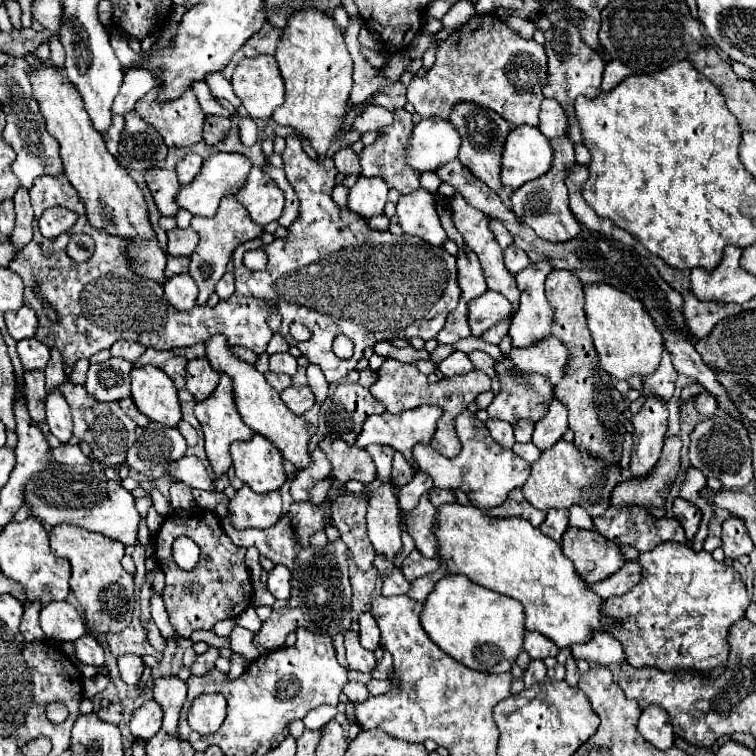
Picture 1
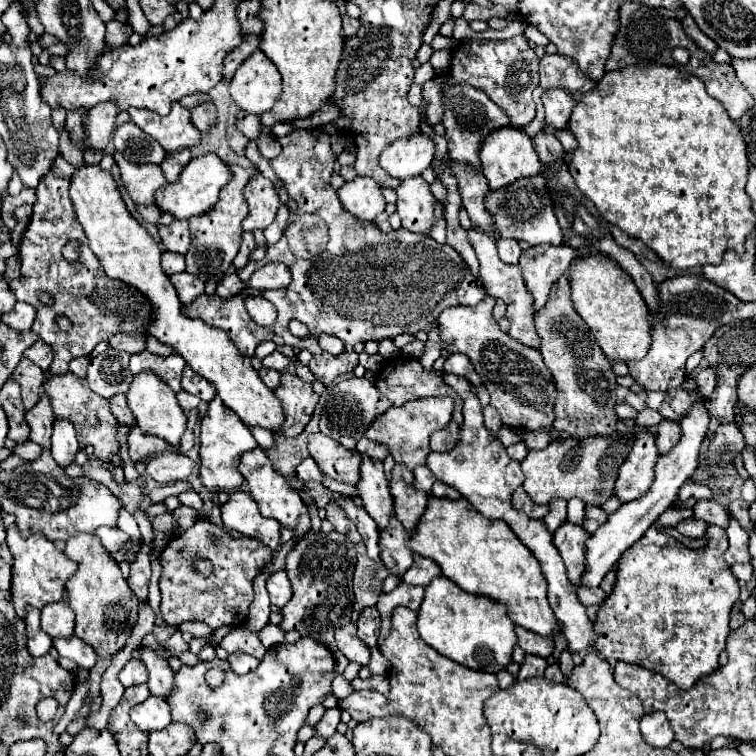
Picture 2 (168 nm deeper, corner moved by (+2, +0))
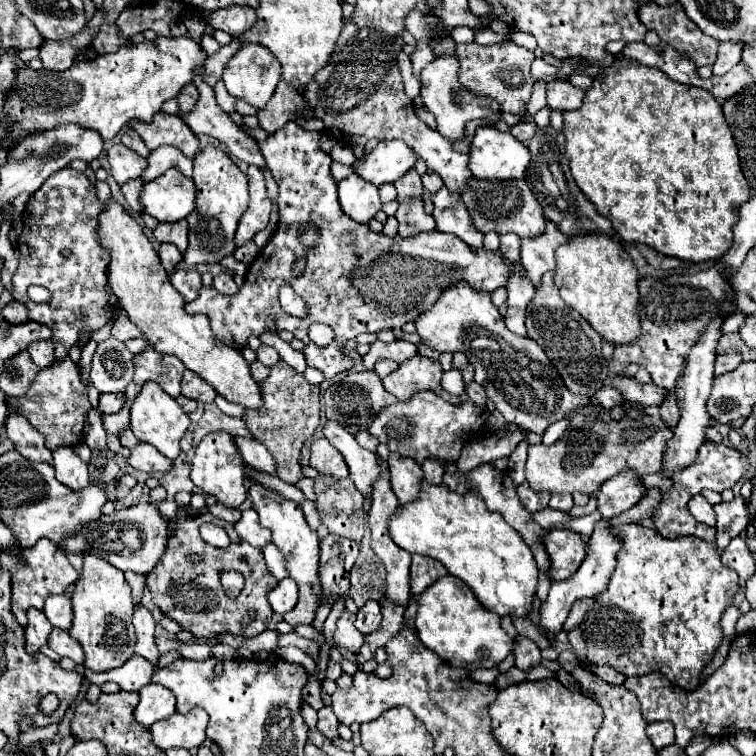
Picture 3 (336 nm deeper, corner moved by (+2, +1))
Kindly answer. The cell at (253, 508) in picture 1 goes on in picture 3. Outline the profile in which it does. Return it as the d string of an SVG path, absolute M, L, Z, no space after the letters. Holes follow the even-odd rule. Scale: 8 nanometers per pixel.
M254 508L250 510L242 510L240 520L234 524L236 532L240 538L244 538L248 544L256 546L256 548L264 548L270 542L270 530L262 528L258 522L258 514Z

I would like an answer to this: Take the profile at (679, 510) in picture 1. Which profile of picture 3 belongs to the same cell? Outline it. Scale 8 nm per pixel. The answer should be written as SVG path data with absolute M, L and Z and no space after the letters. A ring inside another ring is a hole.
M734 498L732 502L720 502L714 506L714 512L718 514L718 535L715 545L721 554L730 543L731 538L746 530L748 512L744 508L742 498Z

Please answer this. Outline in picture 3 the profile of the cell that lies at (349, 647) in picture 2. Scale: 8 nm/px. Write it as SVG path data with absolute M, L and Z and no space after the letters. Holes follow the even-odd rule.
M344 610L336 622L336 632L334 632L334 642L340 648L346 648L350 652L358 652L364 642L364 636L356 630L354 620L356 620L356 614L350 614L348 610Z

